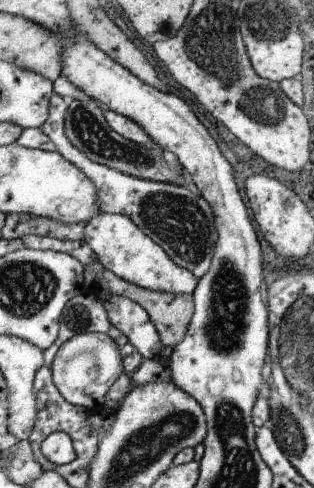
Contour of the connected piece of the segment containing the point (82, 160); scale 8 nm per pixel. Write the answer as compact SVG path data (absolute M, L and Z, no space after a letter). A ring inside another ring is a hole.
M55 94L50 105L50 119L40 129L58 147L57 153L78 166L95 183L99 211L126 215L147 237L163 247L175 265L190 270L197 279L207 276L215 258L218 231L215 229L214 211L201 195L192 193L185 186L136 178L99 162L92 162L86 154L71 145L65 135L66 101Z

